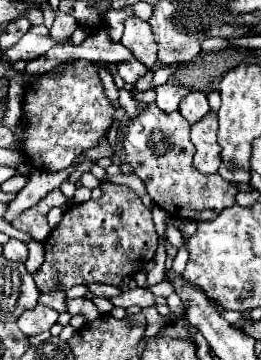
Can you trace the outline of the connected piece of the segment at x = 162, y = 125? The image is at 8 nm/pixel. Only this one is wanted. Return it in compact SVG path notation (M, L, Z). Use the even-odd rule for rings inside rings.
M148 105L140 115L128 121L124 135L124 161L132 165L134 173L144 181L152 201L164 209L174 219L190 221L208 221L218 215L224 207L236 203L238 187L224 181L218 173L202 175L192 165L194 147L190 141L190 123L180 113L164 113L156 105ZM156 125L156 127L154 127Z

